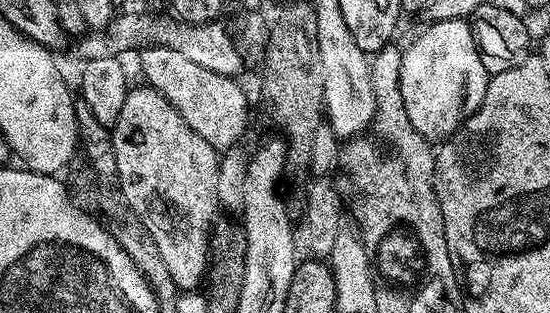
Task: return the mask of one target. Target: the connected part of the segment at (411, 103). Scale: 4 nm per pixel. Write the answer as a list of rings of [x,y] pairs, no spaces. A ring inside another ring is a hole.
[[[465,19],[435,20],[428,24],[410,45],[405,45],[400,62],[400,98],[404,98],[404,110],[408,110],[408,119],[418,133],[428,141],[441,142],[453,136],[480,106],[491,73],[480,62],[474,35]]]

